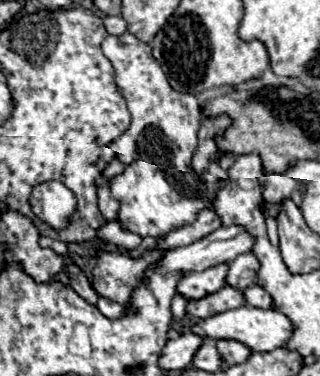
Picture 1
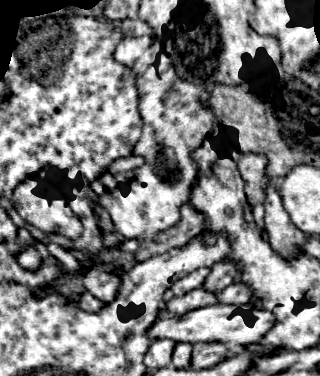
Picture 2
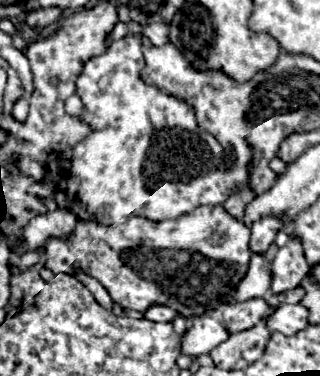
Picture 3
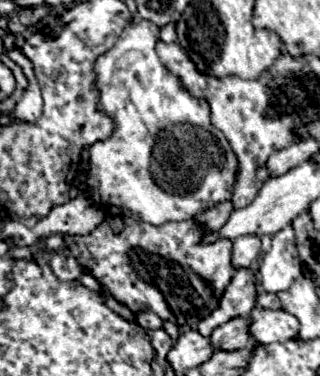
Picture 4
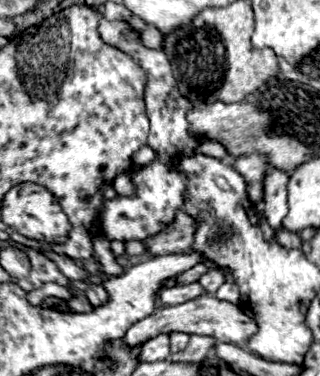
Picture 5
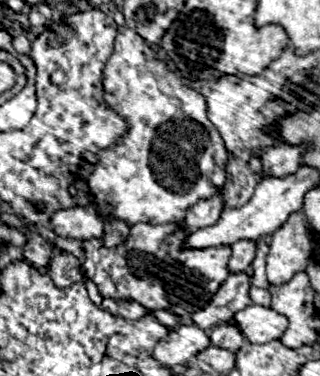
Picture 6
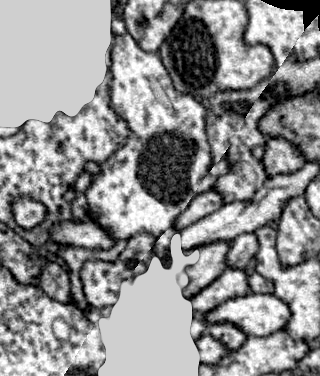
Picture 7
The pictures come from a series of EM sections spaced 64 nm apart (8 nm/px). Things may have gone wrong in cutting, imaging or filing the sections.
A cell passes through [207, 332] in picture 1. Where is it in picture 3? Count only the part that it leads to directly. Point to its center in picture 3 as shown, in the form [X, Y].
[290, 319]

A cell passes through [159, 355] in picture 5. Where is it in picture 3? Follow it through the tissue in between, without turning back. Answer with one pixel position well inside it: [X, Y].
[206, 332]

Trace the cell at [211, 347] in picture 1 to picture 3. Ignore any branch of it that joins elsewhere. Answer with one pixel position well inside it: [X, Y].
[241, 348]

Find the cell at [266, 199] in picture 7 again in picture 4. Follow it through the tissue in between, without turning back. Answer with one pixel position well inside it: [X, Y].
[279, 202]

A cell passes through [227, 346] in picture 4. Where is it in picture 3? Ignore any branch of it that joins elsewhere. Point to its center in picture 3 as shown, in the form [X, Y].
[244, 316]

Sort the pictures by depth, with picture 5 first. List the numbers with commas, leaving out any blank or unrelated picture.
5, 2, 1, 7, 6, 4, 3

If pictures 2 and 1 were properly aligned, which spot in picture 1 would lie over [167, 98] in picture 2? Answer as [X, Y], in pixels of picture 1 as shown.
[155, 102]

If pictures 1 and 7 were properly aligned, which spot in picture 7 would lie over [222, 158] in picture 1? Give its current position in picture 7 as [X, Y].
[248, 144]

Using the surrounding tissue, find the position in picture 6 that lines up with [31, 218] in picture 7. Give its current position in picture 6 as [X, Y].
[41, 210]

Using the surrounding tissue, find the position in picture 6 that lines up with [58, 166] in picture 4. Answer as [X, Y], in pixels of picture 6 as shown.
[48, 167]

